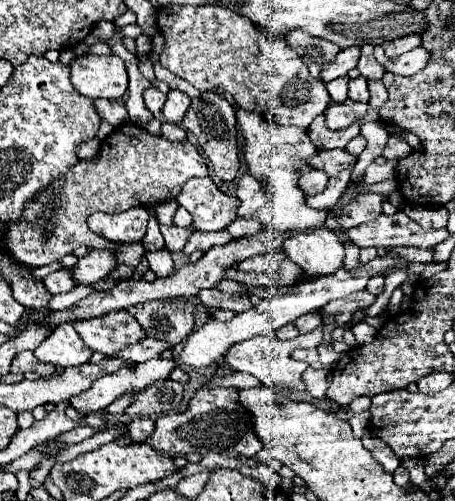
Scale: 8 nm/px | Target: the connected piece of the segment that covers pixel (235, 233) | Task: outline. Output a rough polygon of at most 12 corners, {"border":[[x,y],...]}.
{"border":[[236,218],[226,230],[232,238],[250,238],[264,226]]}

